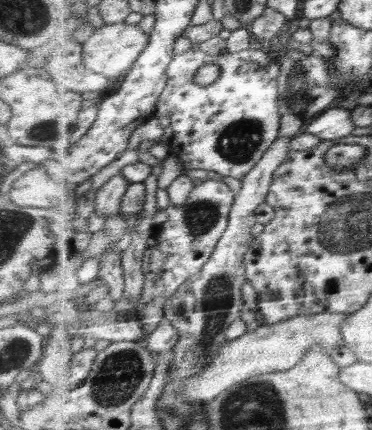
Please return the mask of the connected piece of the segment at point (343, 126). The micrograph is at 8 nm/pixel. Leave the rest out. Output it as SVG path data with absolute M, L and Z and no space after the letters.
M334 107L324 112L316 120L307 125L308 134L326 140L341 140L352 136L356 125L352 121L352 110Z

